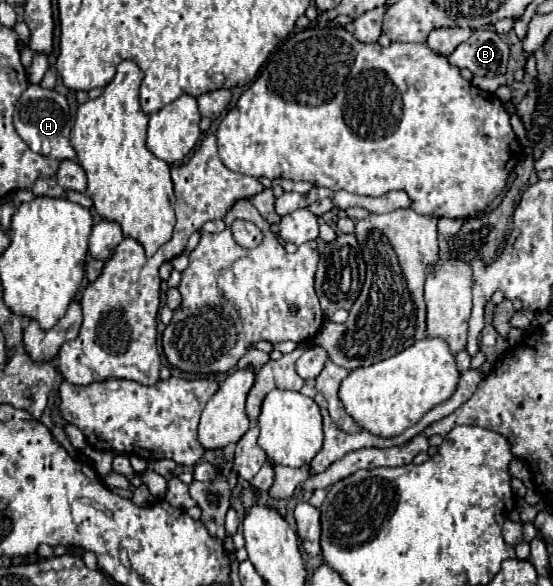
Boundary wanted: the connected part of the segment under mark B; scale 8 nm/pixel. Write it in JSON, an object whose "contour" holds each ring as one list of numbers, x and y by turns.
{"contour":[[478,29,474,35,456,47,448,61,458,69,470,69,474,75,496,77,506,73,508,65,508,45,506,41,490,29]]}

